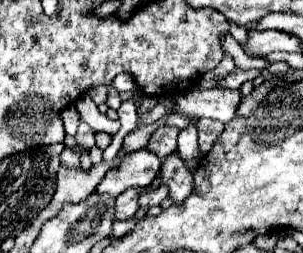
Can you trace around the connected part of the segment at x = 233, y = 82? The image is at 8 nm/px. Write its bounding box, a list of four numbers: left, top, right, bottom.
[216,69,260,89]

